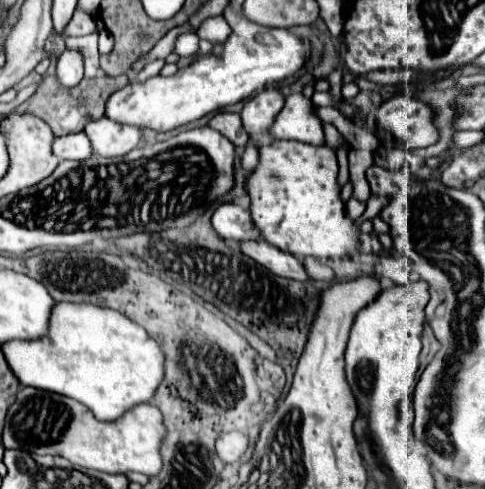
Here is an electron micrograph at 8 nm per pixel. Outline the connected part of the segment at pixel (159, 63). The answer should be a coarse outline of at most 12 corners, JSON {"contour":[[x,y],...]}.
{"contour":[[163,58],[149,62],[139,74],[137,80],[143,82],[159,74],[165,60]]}

